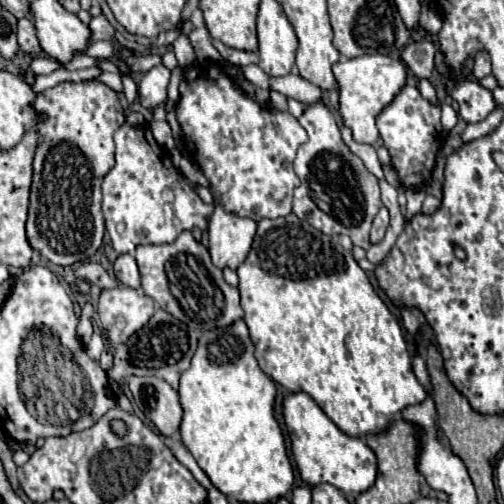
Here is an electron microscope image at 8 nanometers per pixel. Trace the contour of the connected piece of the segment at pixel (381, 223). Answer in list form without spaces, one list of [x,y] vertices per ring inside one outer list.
[[[382,207],[382,209],[378,211],[378,215],[374,217],[374,223],[372,223],[372,233],[370,233],[372,243],[378,243],[378,241],[384,237],[386,227],[388,227],[388,221],[390,221],[388,209],[386,209],[386,207]]]

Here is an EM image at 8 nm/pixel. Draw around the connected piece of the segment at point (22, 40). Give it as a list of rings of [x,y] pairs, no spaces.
[[[24,17],[18,21],[18,45],[26,55],[32,55],[32,57],[42,53],[42,47],[34,31],[34,21],[30,17]]]

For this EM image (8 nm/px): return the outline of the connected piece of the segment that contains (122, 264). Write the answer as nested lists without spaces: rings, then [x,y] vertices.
[[[118,255],[118,259],[114,261],[114,273],[120,283],[132,289],[140,289],[140,273],[132,255]]]

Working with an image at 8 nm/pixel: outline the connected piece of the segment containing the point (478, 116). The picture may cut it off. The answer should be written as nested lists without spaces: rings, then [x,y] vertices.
[[[464,79],[454,85],[452,99],[458,101],[460,105],[458,115],[466,123],[478,123],[486,119],[488,113],[496,107],[492,93],[486,87],[482,87],[478,81],[470,81],[470,79]]]

